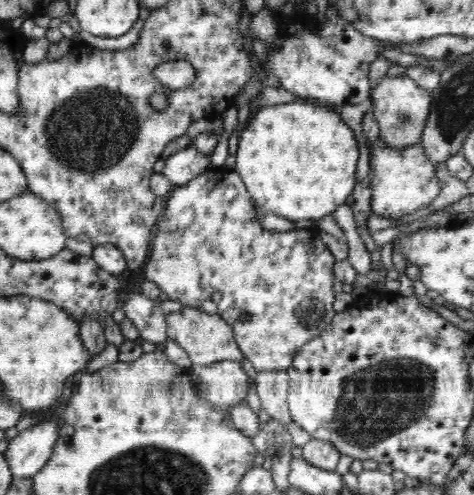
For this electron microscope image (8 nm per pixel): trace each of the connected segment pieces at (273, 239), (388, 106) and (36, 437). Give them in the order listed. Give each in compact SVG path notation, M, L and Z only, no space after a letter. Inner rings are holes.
M230 167L210 169L204 174L196 176L189 183L175 186L172 196L170 196L168 204L166 204L166 208L157 222L158 232L156 232L156 236L152 240L152 253L147 258L145 278L155 282L162 291L166 292L170 300L178 300L180 304L188 307L200 307L204 300L210 299L214 292L222 292L222 298L217 303L217 314L222 317L222 320L230 324L237 346L245 358L252 363L256 372L262 370L287 370L292 366L292 360L300 352L300 348L310 342L310 340L321 336L322 332L330 326L333 316L336 314L334 309L332 309L336 294L332 291L332 286L334 281L336 281L333 273L336 258L314 229L295 228L284 232L274 231L274 234L272 234L270 230L260 225L252 206L254 206L254 202L250 198L250 193L248 193L242 177ZM242 314L247 314L248 320L243 322L240 318Z
M384 75L380 83L371 90L369 96L374 117L379 125L379 136L386 144L396 149L409 147L421 142L431 107L431 94L421 89L410 77Z
M48 420L42 426L30 426L7 440L7 449L3 456L18 478L30 478L36 475L52 457L58 438L58 423Z

